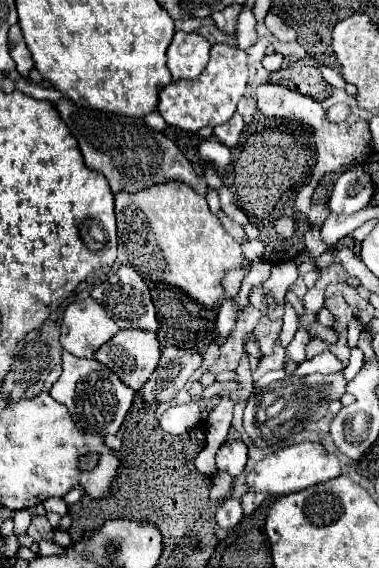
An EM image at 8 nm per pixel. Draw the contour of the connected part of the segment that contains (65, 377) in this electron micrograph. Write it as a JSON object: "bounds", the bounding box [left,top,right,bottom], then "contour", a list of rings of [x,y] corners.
{"bounds":[51,351,135,435],"contour":[[[63,351],[63,373],[57,379],[57,383],[51,387],[51,397],[69,409],[73,423],[79,429],[83,429],[85,425],[85,431],[105,435],[105,429],[109,425],[123,423],[127,411],[133,405],[135,391],[129,389],[121,379],[117,379],[117,375],[111,369],[107,369],[99,361],[77,359],[71,353]]]}

